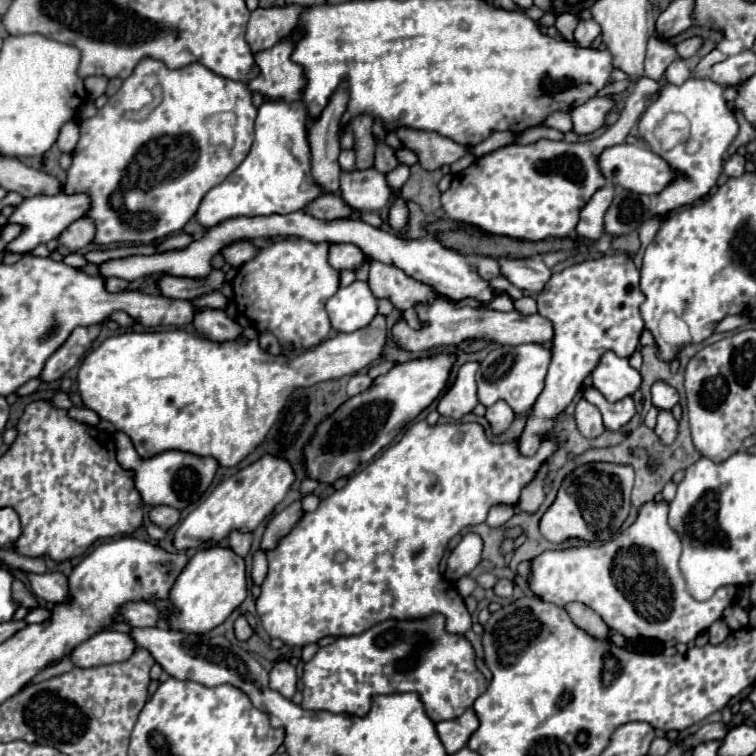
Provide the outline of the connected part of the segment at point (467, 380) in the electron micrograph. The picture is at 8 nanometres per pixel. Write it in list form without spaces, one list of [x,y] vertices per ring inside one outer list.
[[[465,363],[459,369],[455,385],[439,399],[437,411],[441,417],[459,421],[463,415],[471,413],[477,405],[477,385],[475,385],[475,373],[479,363]]]

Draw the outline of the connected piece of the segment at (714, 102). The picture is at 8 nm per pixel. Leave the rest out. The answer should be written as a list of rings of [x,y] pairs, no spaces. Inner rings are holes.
[[[687,79],[683,85],[665,85],[659,91],[659,97],[647,107],[647,111],[641,117],[639,123],[639,135],[651,145],[651,149],[661,155],[673,169],[679,169],[683,177],[675,179],[669,187],[665,187],[657,195],[657,205],[653,209],[653,215],[667,215],[669,211],[681,207],[681,205],[691,205],[703,195],[709,193],[709,189],[717,183],[717,177],[723,167],[723,155],[731,141],[737,137],[739,125],[729,109],[725,97],[723,97],[725,87],[709,81],[709,79]],[[669,115],[683,115],[687,119],[687,131],[679,141],[675,143],[673,149],[663,147],[663,139],[657,137],[657,129],[661,127],[663,119]]]

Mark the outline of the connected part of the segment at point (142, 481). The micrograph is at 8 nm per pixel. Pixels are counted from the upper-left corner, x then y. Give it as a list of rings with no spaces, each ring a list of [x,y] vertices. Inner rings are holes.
[[[117,433],[115,441],[117,441],[117,461],[121,463],[121,467],[135,471],[135,487],[139,489],[143,503],[151,507],[169,505],[175,509],[185,509],[191,503],[197,503],[211,485],[213,475],[219,467],[213,457],[199,457],[183,451],[165,451],[151,459],[143,459],[137,455],[125,433]]]

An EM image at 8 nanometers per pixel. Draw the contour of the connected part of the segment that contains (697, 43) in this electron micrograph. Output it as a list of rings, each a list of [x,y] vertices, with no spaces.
[[[691,37],[691,39],[685,39],[677,45],[677,53],[681,55],[681,59],[689,59],[689,57],[697,55],[701,45],[703,45],[703,37]]]

